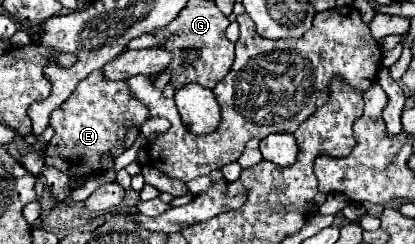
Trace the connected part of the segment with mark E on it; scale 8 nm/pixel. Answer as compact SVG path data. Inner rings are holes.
M102 71L88 75L78 83L74 93L52 111L50 125L54 127L54 137L44 149L44 161L58 165L60 171L68 173L68 177L88 177L102 173L100 155L112 153L114 157L122 155L140 133L140 125L148 119L148 109L140 105L140 101L132 101L128 97L126 81L112 83L104 79Z

